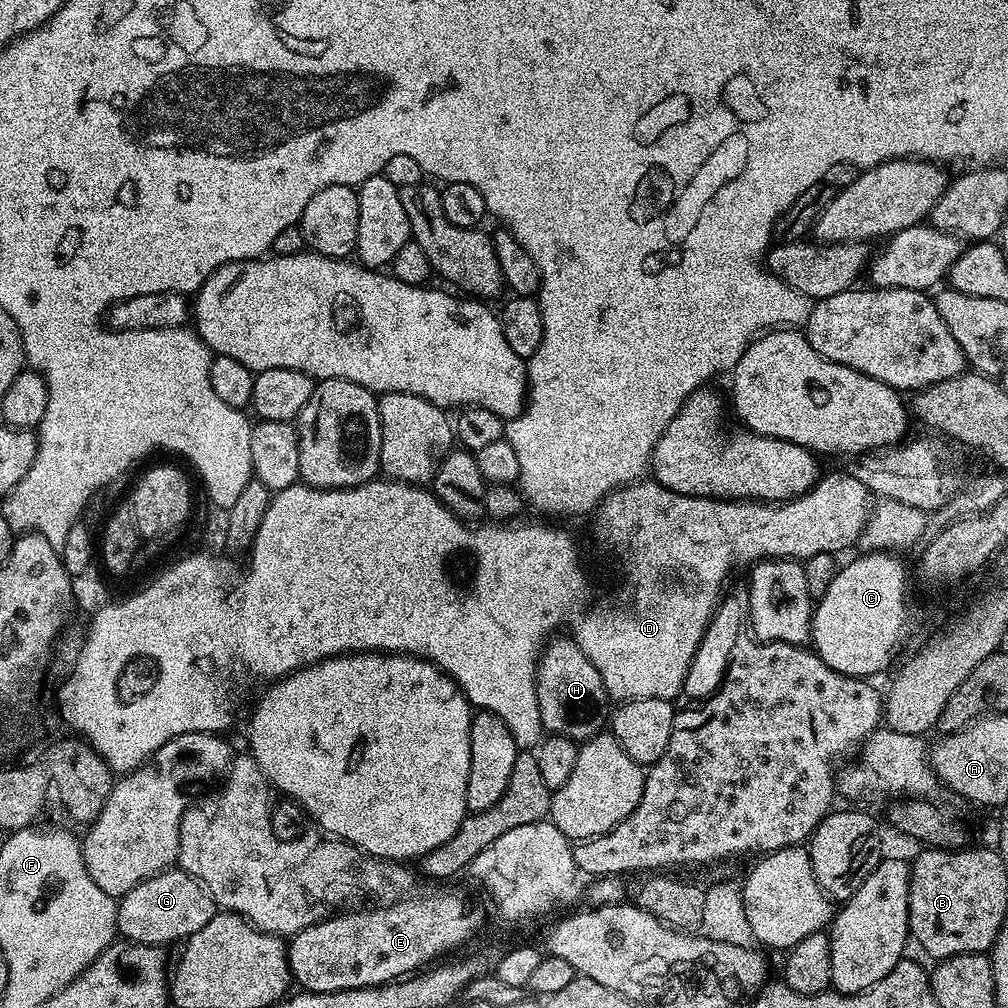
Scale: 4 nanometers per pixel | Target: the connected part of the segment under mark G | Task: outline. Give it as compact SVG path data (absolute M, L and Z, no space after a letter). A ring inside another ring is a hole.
M165 870L138 882L134 890L119 897L116 910L117 933L134 944L169 946L175 940L183 942L202 930L202 926L206 926L206 922L216 916L218 906L205 889L190 890L188 879L192 875L188 870L182 874L170 874Z

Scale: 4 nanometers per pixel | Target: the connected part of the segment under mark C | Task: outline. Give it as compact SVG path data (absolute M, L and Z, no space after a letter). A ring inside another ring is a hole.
M865 551L863 555L868 559L868 564L860 564L855 558L849 559L850 572L841 567L839 571L844 575L844 580L836 576L836 588L826 590L824 597L828 599L828 604L817 603L814 608L820 615L820 636L812 638L810 642L820 642L814 649L817 656L828 652L828 660L836 660L832 668L835 672L843 668L873 668L876 672L876 660L884 660L884 652L893 657L897 655L898 649L892 644L892 636L903 637L906 632L900 625L900 608L906 603L903 566L895 560L897 557L891 551Z

